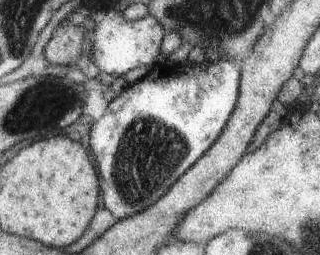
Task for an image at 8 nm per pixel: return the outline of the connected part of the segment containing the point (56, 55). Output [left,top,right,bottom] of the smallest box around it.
[43,19,85,64]

